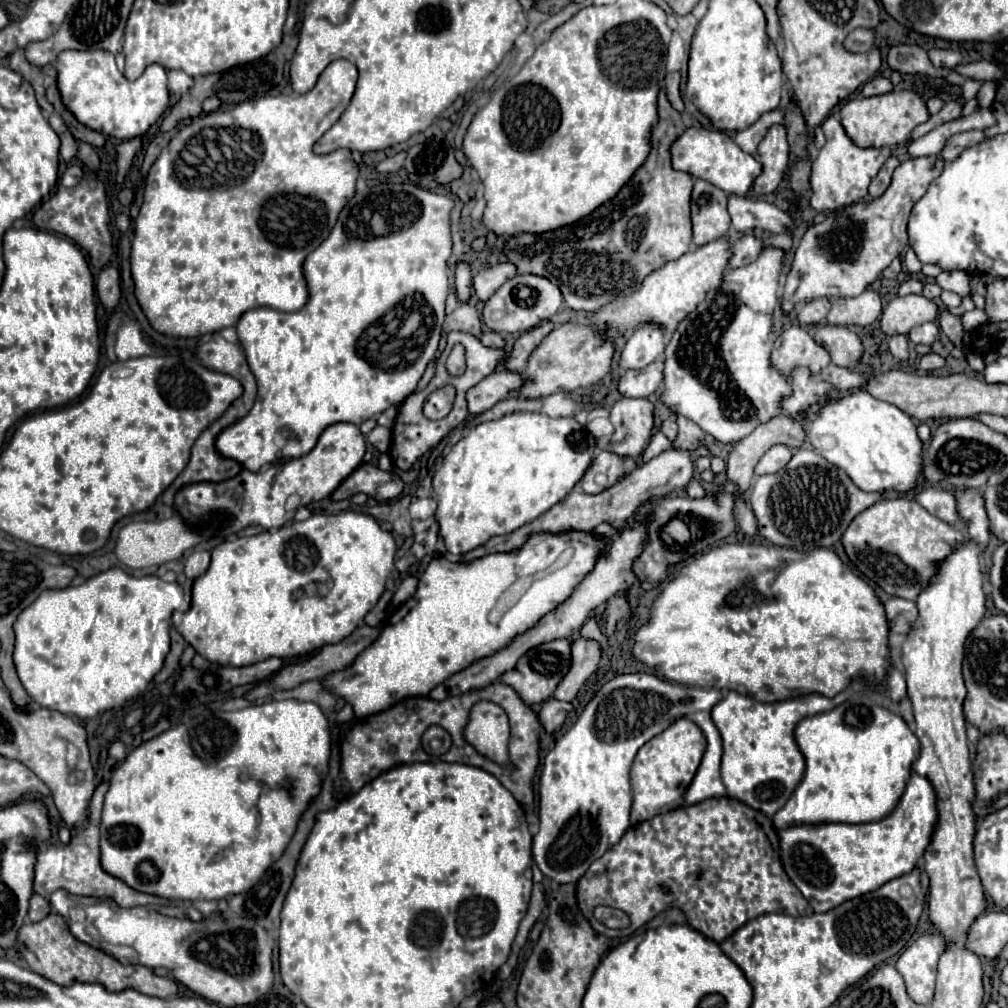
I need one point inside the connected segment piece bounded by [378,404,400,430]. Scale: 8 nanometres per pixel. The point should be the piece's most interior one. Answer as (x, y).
(387, 418)

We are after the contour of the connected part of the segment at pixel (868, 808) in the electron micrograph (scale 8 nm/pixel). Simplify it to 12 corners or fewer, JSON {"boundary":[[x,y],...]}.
{"boundary":[[868,696],[796,724],[804,778],[772,822],[888,816],[920,740]]}

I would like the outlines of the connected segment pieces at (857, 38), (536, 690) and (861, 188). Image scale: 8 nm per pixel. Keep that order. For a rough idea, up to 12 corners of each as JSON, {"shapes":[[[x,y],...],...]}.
{"shapes":[[[866,28],[850,32],[844,40],[848,52],[868,52],[874,32]],[[570,642],[528,650],[500,682],[526,706],[552,698],[568,672]],[[822,122],[828,154],[812,162],[814,210],[864,200],[888,148],[858,148]]]}

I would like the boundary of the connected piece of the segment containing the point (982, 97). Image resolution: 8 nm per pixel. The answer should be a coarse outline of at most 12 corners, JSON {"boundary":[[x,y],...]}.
{"boundary":[[984,82],[978,106],[990,108],[996,98],[996,84]]}

